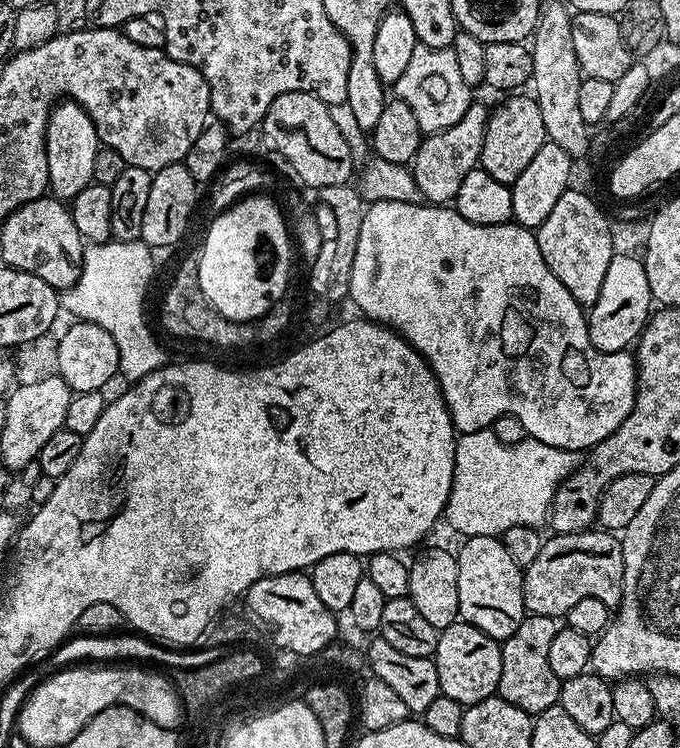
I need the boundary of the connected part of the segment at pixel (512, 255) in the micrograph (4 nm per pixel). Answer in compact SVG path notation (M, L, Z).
M373 200L364 210L362 231L358 234L358 250L354 250L354 266L350 270L348 294L351 303L356 303L356 308L360 311L357 313L361 317L399 332L412 345L413 350L432 367L444 401L448 403L448 412L452 415L452 424L457 433L491 428L497 416L514 414L514 418L518 418L518 422L526 426L526 437L551 448L580 454L591 450L598 442L610 438L610 434L614 434L614 430L622 426L622 422L636 405L636 361L633 353L628 350L600 352L592 345L590 334L587 333L585 309L570 294L570 290L566 290L566 286L562 286L562 282L554 278L550 266L546 266L546 258L542 258L542 250L538 250L536 234L531 228L523 228L515 222L482 226L462 218L462 214L452 206Z

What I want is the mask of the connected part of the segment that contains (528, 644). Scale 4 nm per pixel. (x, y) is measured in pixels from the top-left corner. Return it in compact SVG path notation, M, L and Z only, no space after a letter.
M525 615L524 621L510 634L508 640L500 644L502 654L502 674L498 694L510 706L526 710L530 714L539 714L548 707L558 704L560 698L560 680L550 670L550 641L558 627L557 621L550 616Z

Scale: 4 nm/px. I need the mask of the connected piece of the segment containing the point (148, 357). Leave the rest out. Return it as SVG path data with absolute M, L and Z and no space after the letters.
M141 239L88 244L84 249L84 261L78 282L62 292L62 308L65 313L69 312L77 321L89 320L91 324L102 326L102 330L112 335L118 346L119 375L125 376L128 382L146 378L146 374L163 368L166 363L163 346L156 341L155 334L144 321L144 299L148 296L148 283L152 280L152 256L153 249Z

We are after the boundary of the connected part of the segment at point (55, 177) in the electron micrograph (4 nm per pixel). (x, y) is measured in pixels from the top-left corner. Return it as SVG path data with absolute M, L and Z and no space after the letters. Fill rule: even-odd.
M65 99L57 103L48 119L46 130L46 170L48 187L57 200L70 202L86 186L94 183L94 158L102 147L90 114L75 100Z

